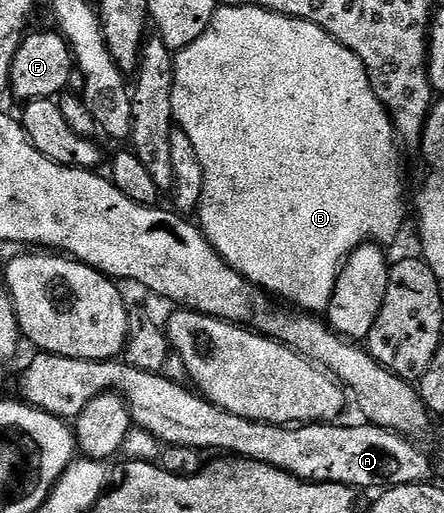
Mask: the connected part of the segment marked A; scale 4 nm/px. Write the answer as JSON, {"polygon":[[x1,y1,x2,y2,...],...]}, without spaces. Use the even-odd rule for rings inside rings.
{"polygon":[[39,352,19,376,18,395,34,408,71,422,102,392,117,392,127,403,134,427,148,432,160,445,216,448,219,451,216,453,268,464,299,480,316,484,344,484,360,490,399,490,402,484,419,484,427,476,426,454,415,445,418,443,414,439,400,432,366,422,351,424,348,428,343,422,303,422,298,426,262,424,260,420,241,418,218,408,198,391,183,386,165,374,137,370,118,359,82,360]]}

